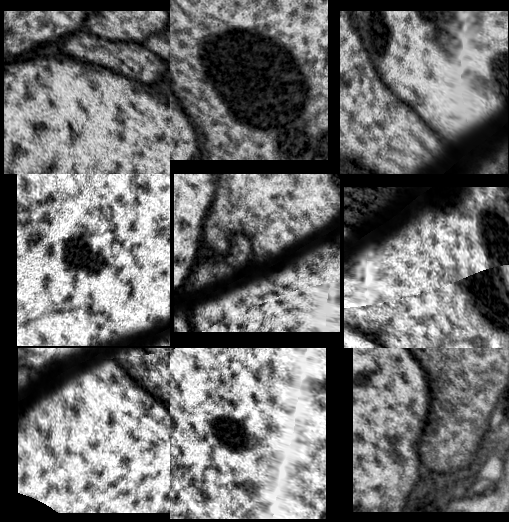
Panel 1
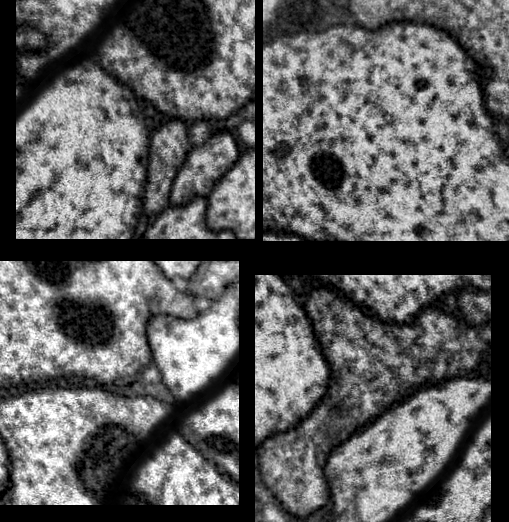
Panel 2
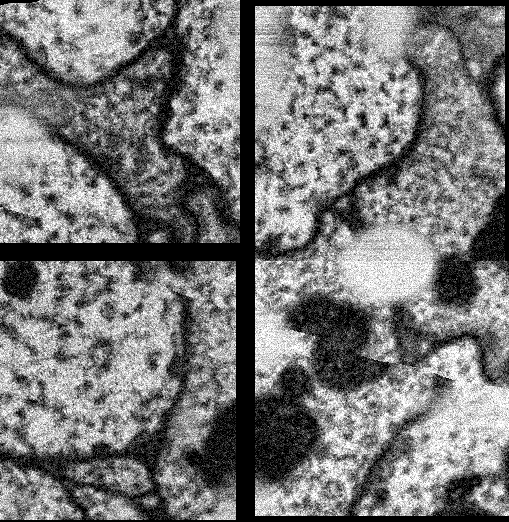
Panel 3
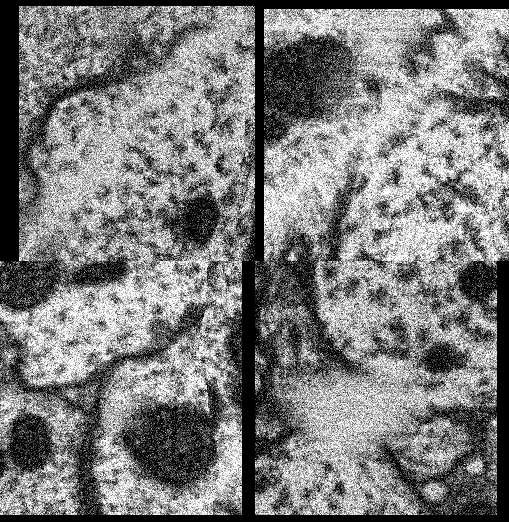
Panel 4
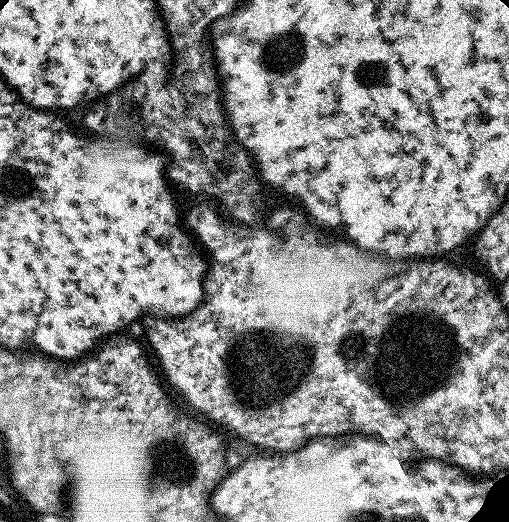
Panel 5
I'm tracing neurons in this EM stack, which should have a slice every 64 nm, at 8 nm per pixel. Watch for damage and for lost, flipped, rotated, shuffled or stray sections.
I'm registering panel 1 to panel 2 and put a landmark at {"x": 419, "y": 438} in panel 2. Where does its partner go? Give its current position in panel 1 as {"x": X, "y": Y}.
{"x": 136, "y": 312}

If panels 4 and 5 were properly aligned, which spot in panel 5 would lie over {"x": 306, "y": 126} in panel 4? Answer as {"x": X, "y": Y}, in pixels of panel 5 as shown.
{"x": 377, "y": 318}

